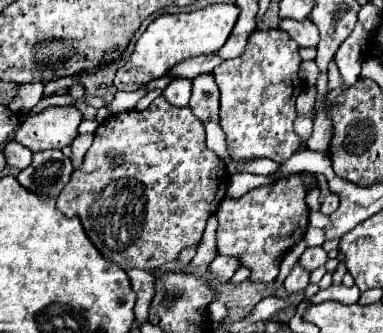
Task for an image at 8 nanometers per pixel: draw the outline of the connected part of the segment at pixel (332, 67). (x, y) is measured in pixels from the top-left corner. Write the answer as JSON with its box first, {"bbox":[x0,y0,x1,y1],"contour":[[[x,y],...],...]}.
{"bbox":[328,58,342,92],"contour":[[[334,58],[328,64],[328,92],[342,86],[342,79]]]}

